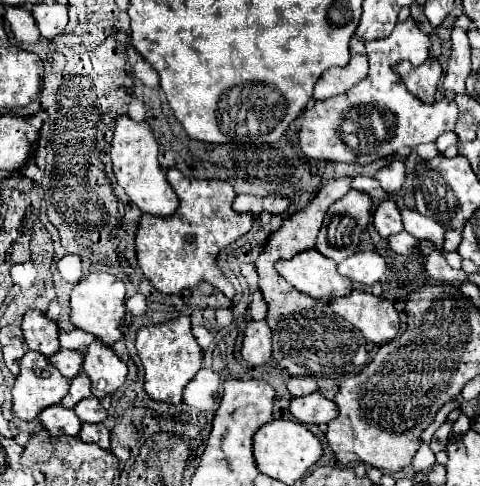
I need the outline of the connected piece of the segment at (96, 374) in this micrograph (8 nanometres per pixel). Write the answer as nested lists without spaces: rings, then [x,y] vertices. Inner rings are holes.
[[[95,340],[89,344],[83,358],[83,372],[91,380],[91,392],[95,398],[113,394],[127,376],[127,366],[115,356],[115,352],[103,342]]]

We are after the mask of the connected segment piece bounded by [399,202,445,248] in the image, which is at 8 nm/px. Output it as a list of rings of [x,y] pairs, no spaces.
[[[403,202],[399,204],[399,210],[401,210],[401,216],[403,216],[403,224],[405,224],[405,230],[409,234],[413,234],[417,240],[429,240],[435,244],[435,248],[443,248],[443,240],[445,240],[445,230],[435,224],[431,218],[419,214],[417,210],[409,210],[409,208],[403,208]]]

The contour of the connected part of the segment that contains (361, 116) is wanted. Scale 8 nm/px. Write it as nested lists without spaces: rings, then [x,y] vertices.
[[[407,18],[405,22],[397,22],[391,36],[387,36],[383,40],[367,42],[365,48],[367,48],[367,58],[369,58],[367,78],[361,80],[349,92],[335,96],[335,98],[329,98],[329,100],[317,100],[313,108],[305,110],[303,128],[299,132],[299,140],[301,140],[301,148],[303,148],[305,156],[315,158],[315,160],[325,158],[329,162],[369,164],[369,162],[393,156],[403,146],[415,148],[415,146],[425,144],[425,142],[435,142],[443,132],[455,128],[455,120],[457,120],[459,110],[457,110],[453,100],[439,98],[433,104],[425,104],[415,94],[411,94],[407,88],[403,88],[401,78],[393,70],[393,66],[403,62],[403,60],[413,62],[415,66],[421,66],[431,54],[431,36],[425,34],[423,30],[419,30],[419,26],[415,24],[413,18]]]

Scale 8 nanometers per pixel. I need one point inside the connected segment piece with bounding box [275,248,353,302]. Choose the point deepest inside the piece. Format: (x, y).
(310, 272)

